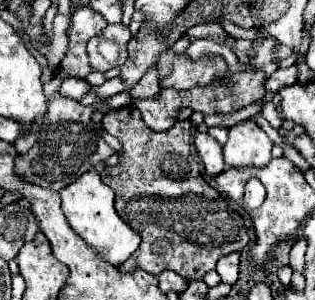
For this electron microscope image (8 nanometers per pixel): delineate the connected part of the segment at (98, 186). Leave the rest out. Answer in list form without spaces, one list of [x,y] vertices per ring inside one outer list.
[[[90,169],[84,173],[78,181],[68,185],[66,189],[60,191],[62,195],[62,211],[68,219],[68,225],[90,245],[98,251],[98,255],[112,263],[120,265],[124,263],[140,245],[140,235],[132,231],[116,213],[114,209],[114,191],[102,183],[100,175],[96,169]]]

